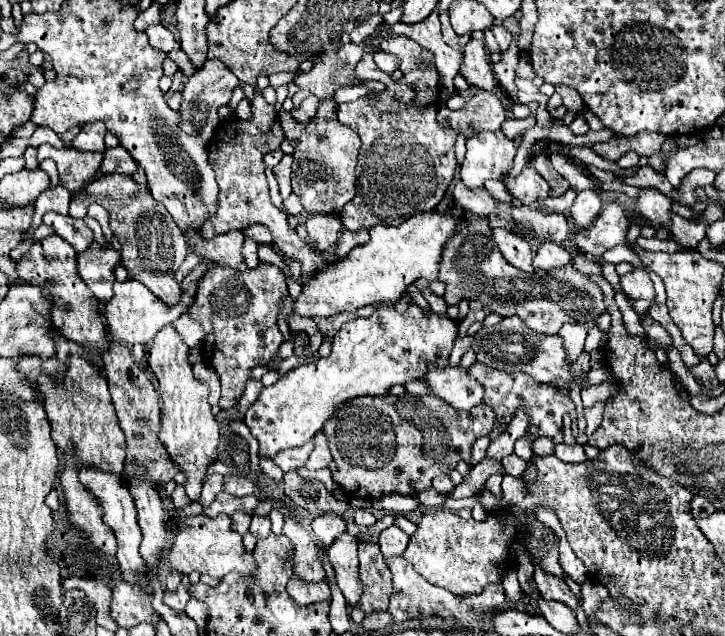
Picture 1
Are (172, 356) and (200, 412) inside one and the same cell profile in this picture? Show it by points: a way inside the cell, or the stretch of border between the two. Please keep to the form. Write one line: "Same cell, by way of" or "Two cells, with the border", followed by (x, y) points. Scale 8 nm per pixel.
Same cell, by way of (182, 388)

